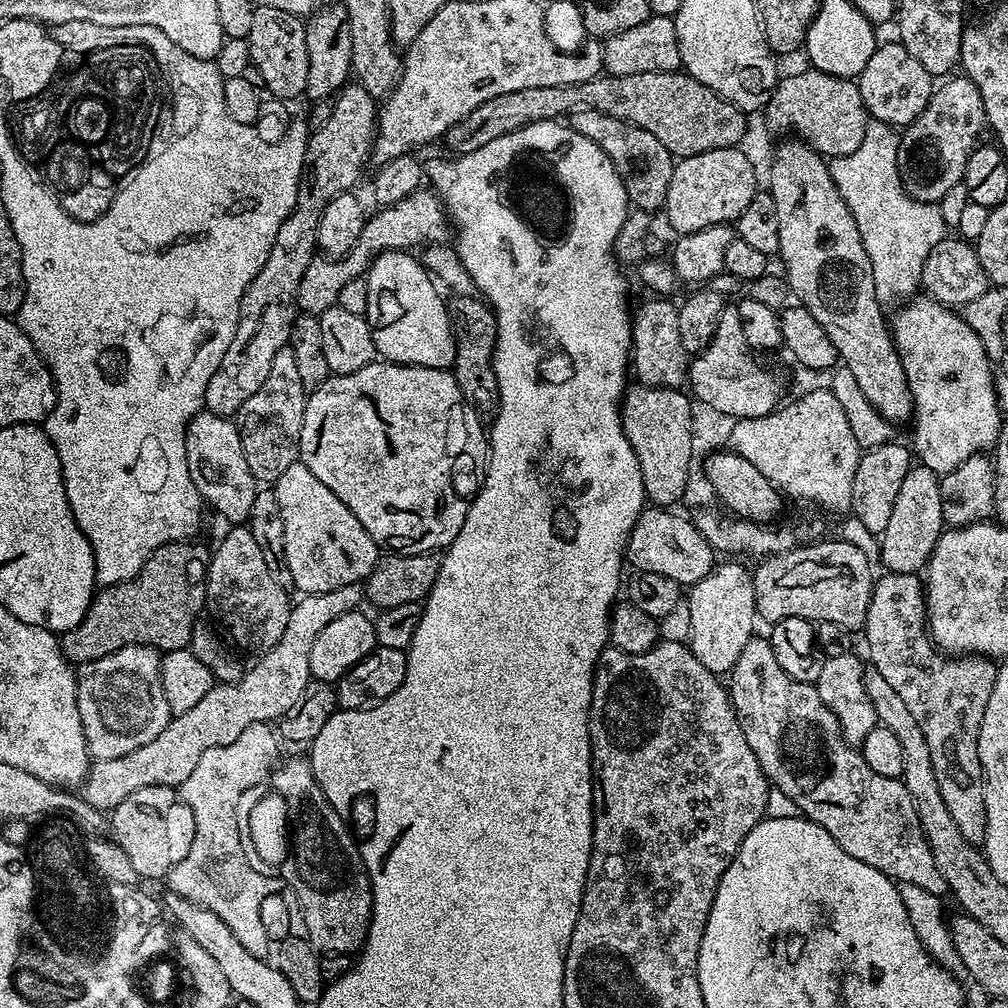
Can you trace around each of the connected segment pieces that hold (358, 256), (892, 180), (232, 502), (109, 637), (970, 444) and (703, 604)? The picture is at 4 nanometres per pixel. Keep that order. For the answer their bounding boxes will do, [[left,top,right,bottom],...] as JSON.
[[296,190,450,316],[828,119,946,306],[184,410,258,525],[59,542,209,666],[890,298,1002,474],[686,563,758,674]]

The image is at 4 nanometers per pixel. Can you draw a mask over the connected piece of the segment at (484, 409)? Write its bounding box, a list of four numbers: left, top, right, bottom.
[447,295,500,417]

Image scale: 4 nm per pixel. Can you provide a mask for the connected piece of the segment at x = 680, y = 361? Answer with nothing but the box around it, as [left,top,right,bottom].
[630,298,690,389]

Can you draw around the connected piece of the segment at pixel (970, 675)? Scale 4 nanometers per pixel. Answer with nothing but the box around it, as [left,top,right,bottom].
[862,571,997,846]

